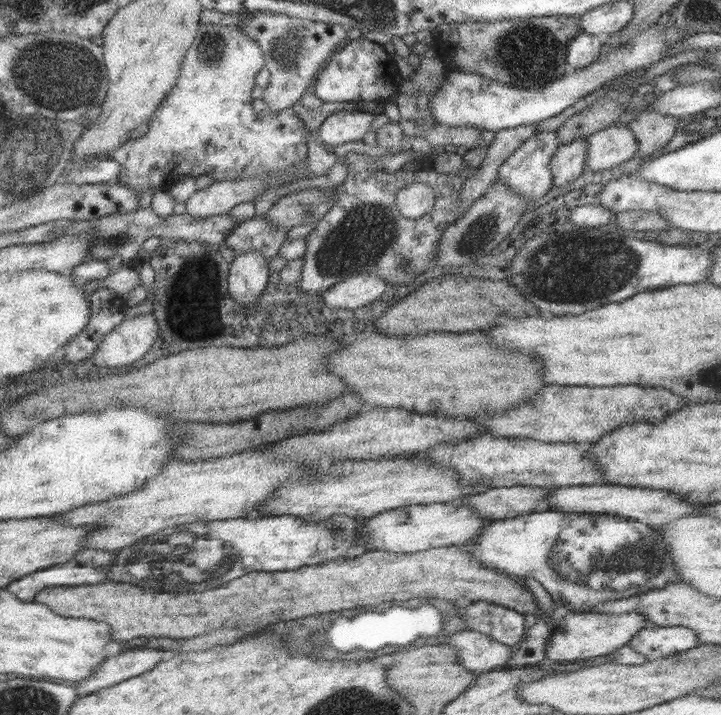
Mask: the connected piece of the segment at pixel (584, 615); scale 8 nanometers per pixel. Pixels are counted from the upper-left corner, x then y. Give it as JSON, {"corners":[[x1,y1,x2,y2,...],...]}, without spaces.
{"corners":[[570,611,564,618,549,626,552,632,546,640,545,659,577,665,590,658,610,655,628,645,646,623,647,616,637,612,613,615,594,611]]}

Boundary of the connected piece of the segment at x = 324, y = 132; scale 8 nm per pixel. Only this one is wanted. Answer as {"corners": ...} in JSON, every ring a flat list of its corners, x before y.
{"corners":[[361,109,342,111,330,115,321,125,319,138,333,147,344,142,370,140,370,128,376,113]]}

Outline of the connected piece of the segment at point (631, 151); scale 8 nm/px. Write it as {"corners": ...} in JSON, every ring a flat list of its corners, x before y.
{"corners":[[614,124,587,135,586,168,597,174,622,168,622,162,635,156,637,140,624,125]]}

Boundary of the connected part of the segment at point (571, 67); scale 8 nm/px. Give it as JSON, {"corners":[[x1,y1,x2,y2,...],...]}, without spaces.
{"corners":[[581,31,570,42,568,47,568,74,576,74,577,70,586,68,599,60,604,52,605,43,602,38]]}

